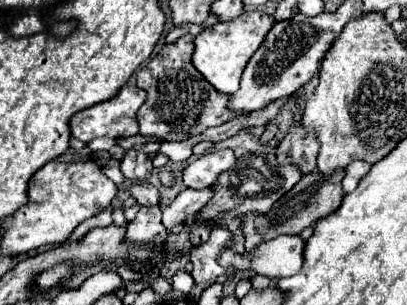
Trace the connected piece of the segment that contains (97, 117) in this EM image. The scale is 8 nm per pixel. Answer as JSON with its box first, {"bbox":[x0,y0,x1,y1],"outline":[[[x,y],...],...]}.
{"bbox":[71,86,145,144],"outline":[[[123,86],[119,90],[119,94],[111,100],[105,100],[101,104],[95,104],[91,108],[85,108],[81,112],[77,112],[75,118],[71,118],[71,134],[77,140],[83,140],[85,144],[91,142],[93,138],[99,136],[111,136],[111,138],[129,138],[129,136],[137,136],[139,128],[137,128],[137,110],[139,106],[145,102],[145,90],[137,88],[137,86]]]}

